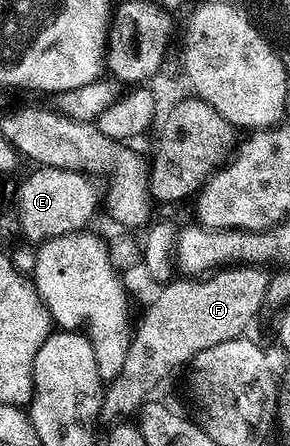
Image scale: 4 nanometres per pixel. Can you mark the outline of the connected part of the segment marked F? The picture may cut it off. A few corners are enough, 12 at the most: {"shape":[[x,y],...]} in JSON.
{"shape":[[270,274],[165,283],[137,319],[103,419],[133,415],[204,348],[243,337]]}

